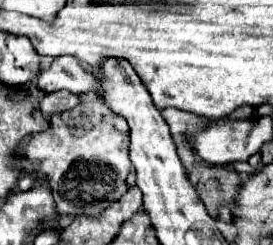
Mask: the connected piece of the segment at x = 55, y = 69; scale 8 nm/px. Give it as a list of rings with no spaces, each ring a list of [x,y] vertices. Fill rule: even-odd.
[[[57,56],[53,58],[51,66],[41,70],[37,78],[37,88],[43,92],[55,92],[55,90],[69,90],[73,94],[89,94],[89,92],[101,92],[101,84],[95,74],[85,70],[77,58],[71,56]]]

